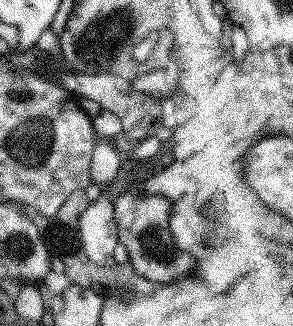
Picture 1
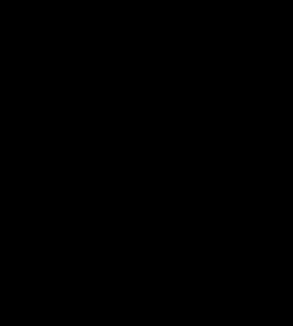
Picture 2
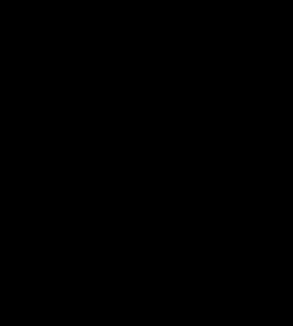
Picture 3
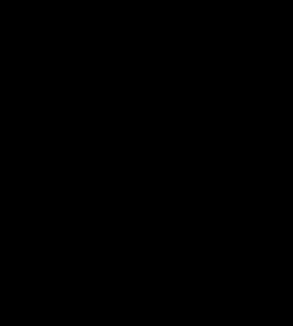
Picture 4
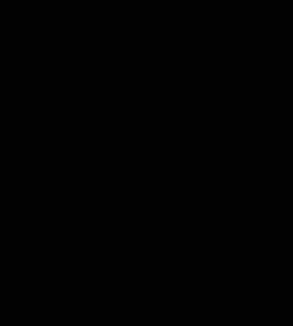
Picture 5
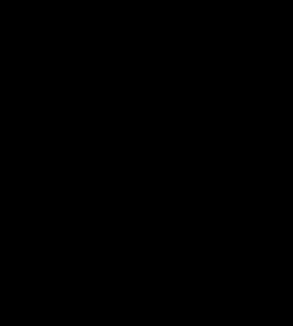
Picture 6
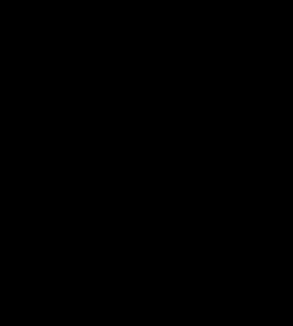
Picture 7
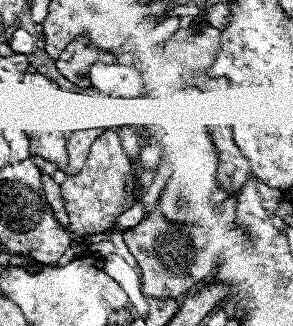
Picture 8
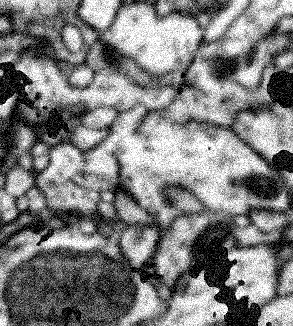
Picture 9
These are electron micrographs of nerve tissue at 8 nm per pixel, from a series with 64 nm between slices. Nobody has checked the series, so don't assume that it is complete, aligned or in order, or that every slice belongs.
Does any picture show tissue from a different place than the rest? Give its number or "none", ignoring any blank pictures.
8

